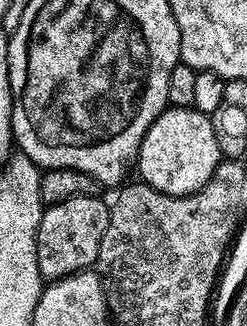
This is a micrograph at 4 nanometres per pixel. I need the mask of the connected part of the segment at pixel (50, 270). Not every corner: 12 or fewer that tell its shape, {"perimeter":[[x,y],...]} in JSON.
{"perimeter":[[101,196],[42,211],[37,261],[46,281],[96,265],[109,221]]}

